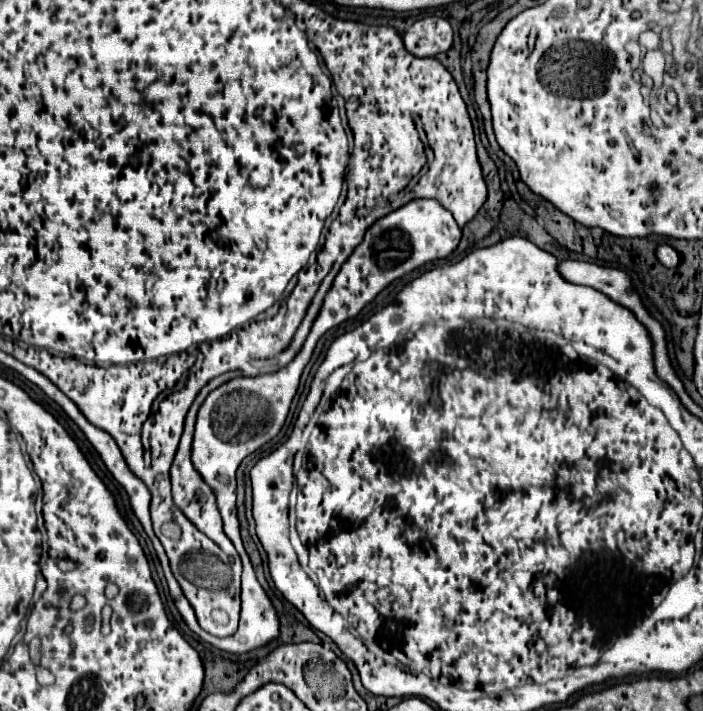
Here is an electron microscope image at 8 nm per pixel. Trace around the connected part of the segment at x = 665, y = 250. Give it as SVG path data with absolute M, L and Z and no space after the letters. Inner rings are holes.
M662 244L662 246L656 248L656 258L658 258L660 264L664 264L666 268L676 268L676 266L680 264L678 252L676 252L672 246L668 246L668 244Z

